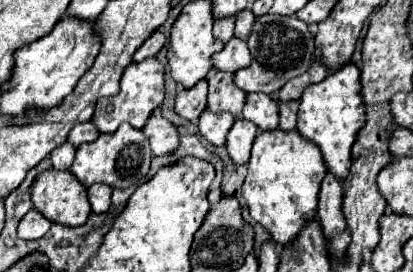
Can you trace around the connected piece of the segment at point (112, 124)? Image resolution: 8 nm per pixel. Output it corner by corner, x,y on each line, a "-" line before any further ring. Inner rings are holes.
155,30
149,36
149,40
145,40
145,44
141,44
141,48
137,48
137,52
133,56
135,62
131,62
125,68
123,78
121,78
121,92
117,96
113,96
113,98
101,98
97,102
91,122
99,128
99,132
115,132
119,128
119,124
123,124
123,122
131,124
133,128
143,128
149,114
157,106
161,106
163,94
165,94
165,90
163,90
163,66
159,64
157,58
149,58
149,56
155,56
161,50
163,44
165,44
165,36

